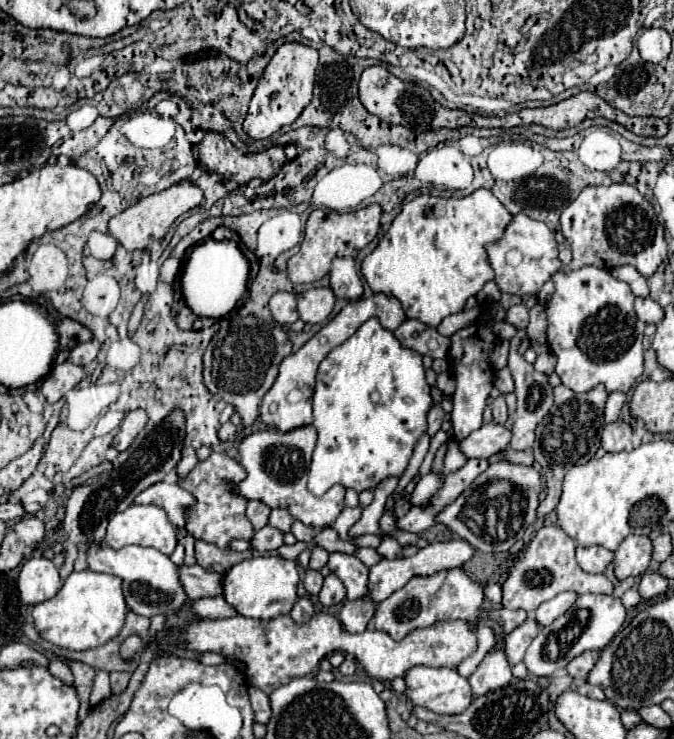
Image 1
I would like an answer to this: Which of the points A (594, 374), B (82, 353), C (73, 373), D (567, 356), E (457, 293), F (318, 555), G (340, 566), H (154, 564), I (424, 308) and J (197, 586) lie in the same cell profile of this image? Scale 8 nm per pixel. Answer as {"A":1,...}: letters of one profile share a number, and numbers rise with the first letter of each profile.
{"A":1,"B":2,"C":3,"D":1,"E":4,"F":5,"G":6,"H":7,"I":4,"J":8}

